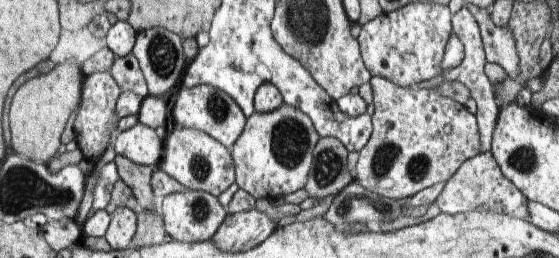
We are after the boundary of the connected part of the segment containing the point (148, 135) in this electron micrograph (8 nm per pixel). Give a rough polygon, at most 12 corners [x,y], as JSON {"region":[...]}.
{"region":[[139,121],[118,133],[115,153],[137,165],[155,167],[161,139]]}

